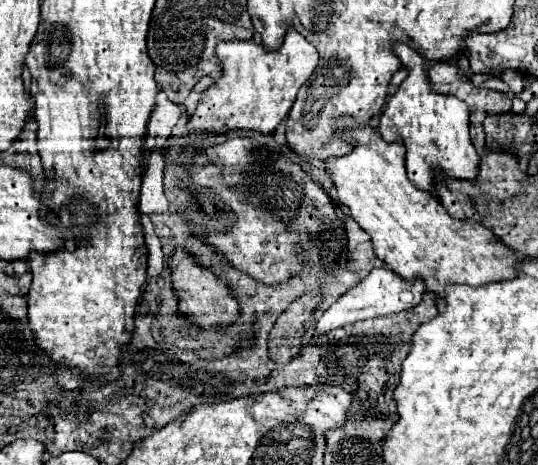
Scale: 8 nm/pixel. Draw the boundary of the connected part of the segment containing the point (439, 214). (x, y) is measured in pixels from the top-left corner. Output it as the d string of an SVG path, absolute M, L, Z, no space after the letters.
M354 122L354 126L338 128L334 134L344 140L354 140L354 148L346 156L326 158L326 172L334 182L338 202L348 206L350 216L370 234L376 256L384 260L394 272L408 280L422 278L426 282L426 290L438 296L444 296L444 284L448 282L482 286L514 276L514 262L518 260L516 254L492 232L488 232L486 226L480 226L472 220L452 218L432 192L420 190L408 180L404 168L404 144L400 144L400 140L386 142L378 130L360 122Z

